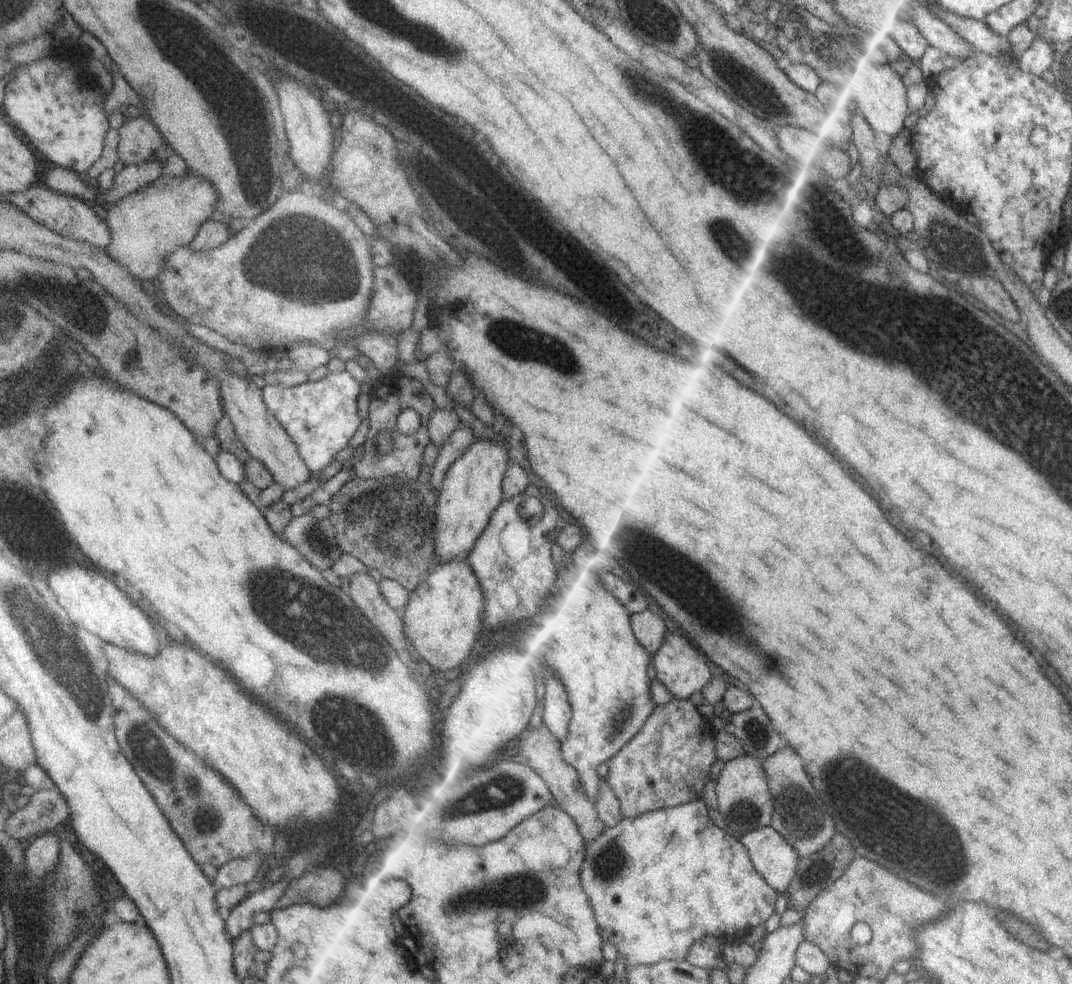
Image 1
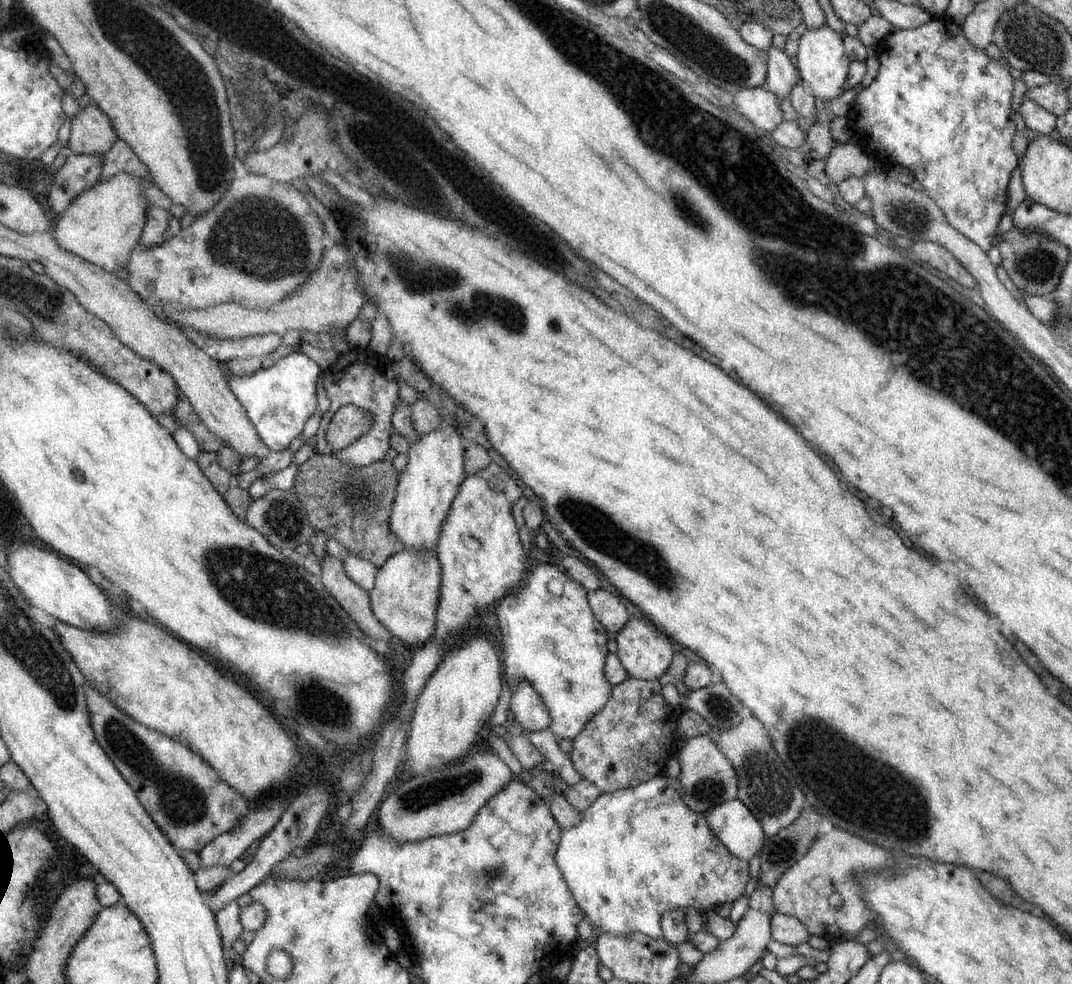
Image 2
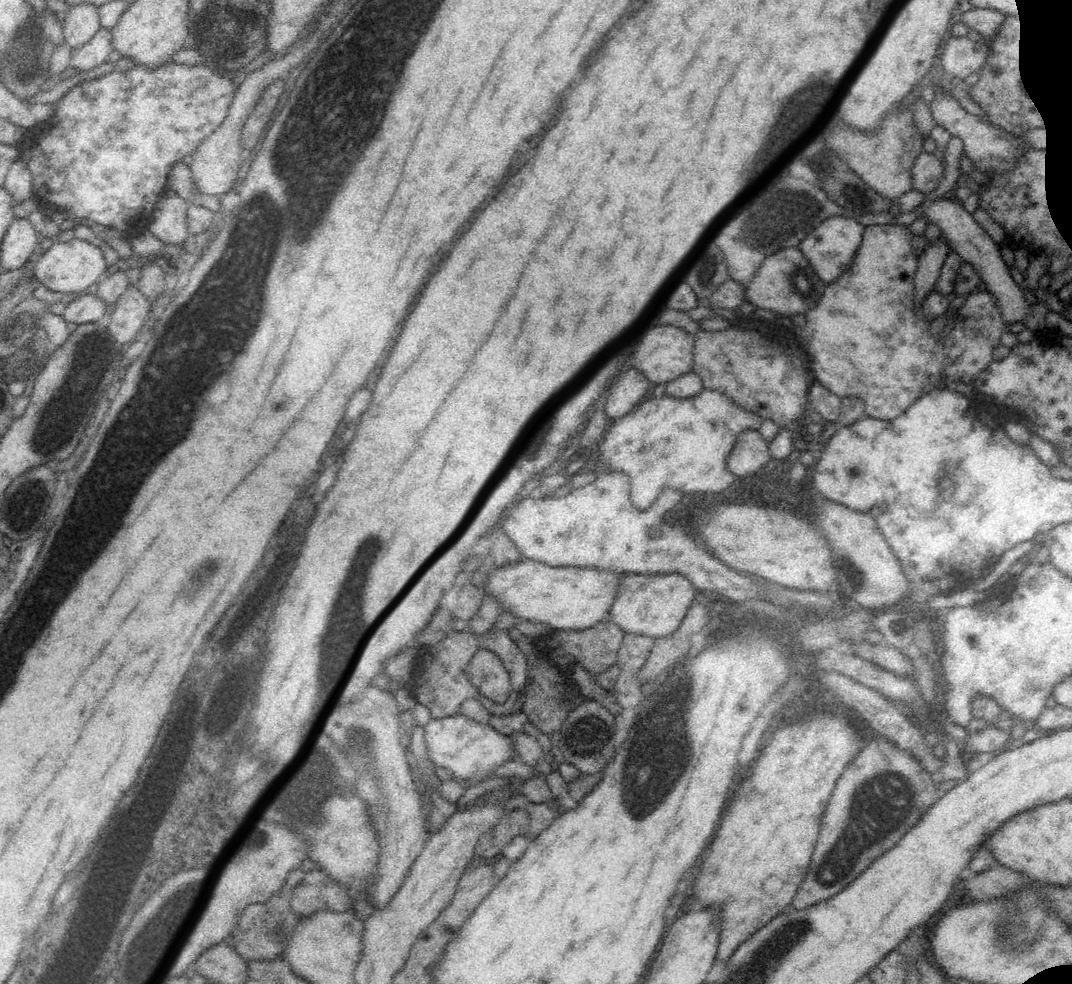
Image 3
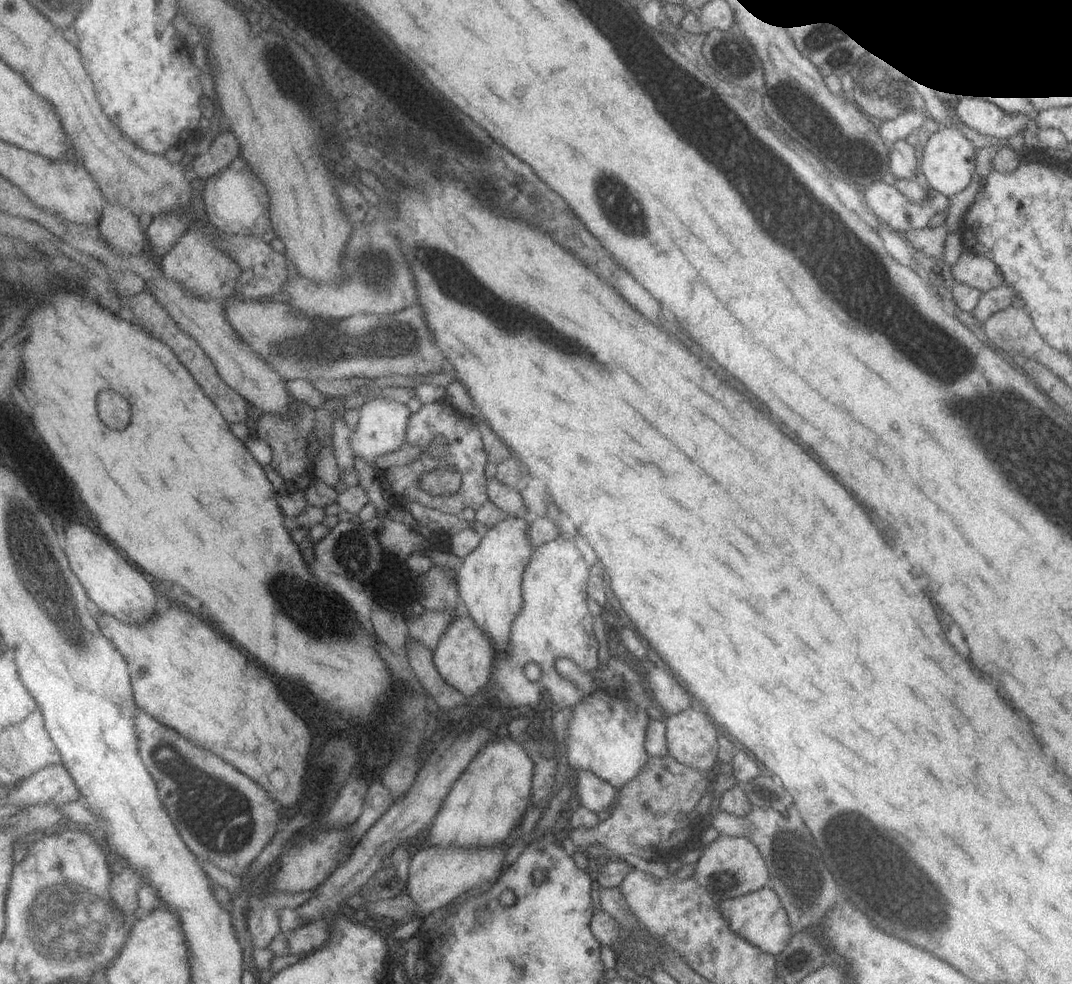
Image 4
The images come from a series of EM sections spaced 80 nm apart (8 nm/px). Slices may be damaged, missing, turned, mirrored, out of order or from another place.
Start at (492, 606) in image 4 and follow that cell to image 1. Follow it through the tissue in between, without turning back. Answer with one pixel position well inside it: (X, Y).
(474, 487)

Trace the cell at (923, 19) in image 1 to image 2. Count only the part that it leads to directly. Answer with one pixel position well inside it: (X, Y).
(900, 16)

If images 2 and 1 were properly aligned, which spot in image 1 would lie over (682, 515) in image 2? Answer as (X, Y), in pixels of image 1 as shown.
(723, 540)

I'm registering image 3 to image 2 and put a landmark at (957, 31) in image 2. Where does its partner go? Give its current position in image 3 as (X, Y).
(26, 135)

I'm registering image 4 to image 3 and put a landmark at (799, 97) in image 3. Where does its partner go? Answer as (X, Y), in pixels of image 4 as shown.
(944, 901)

